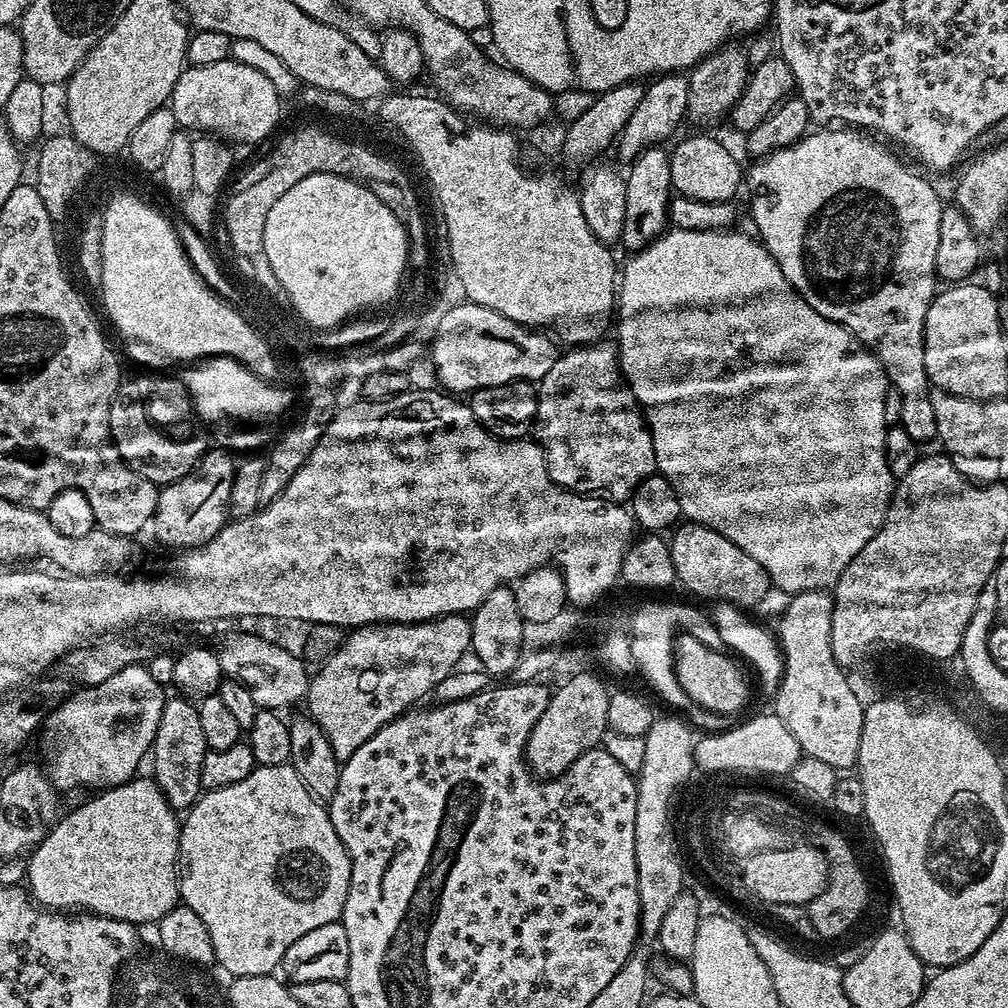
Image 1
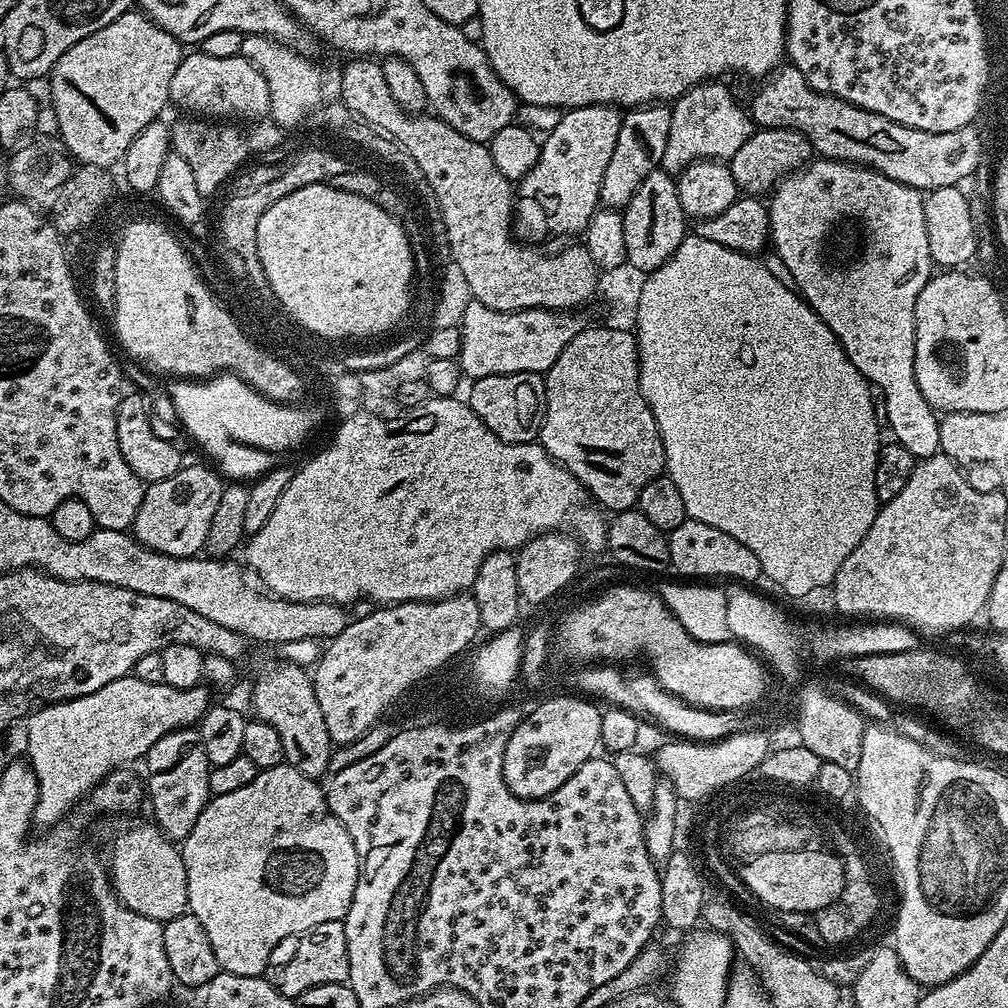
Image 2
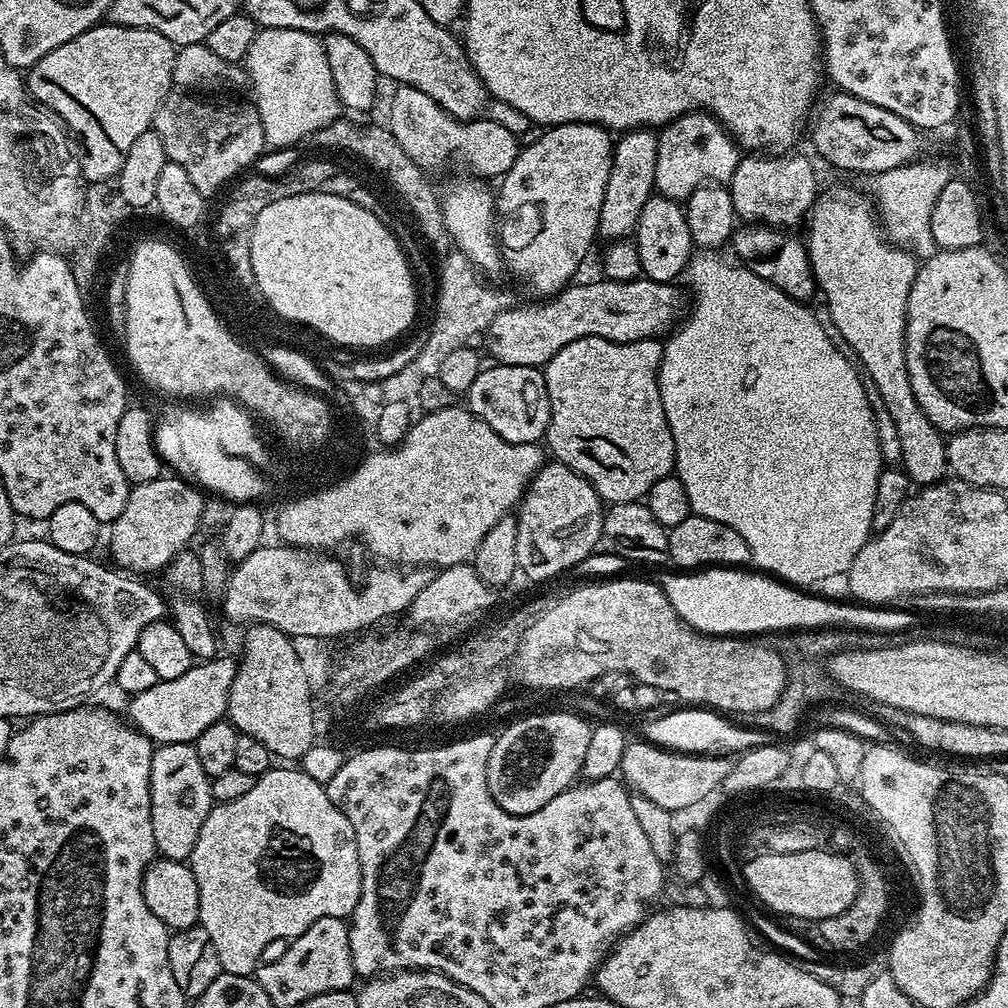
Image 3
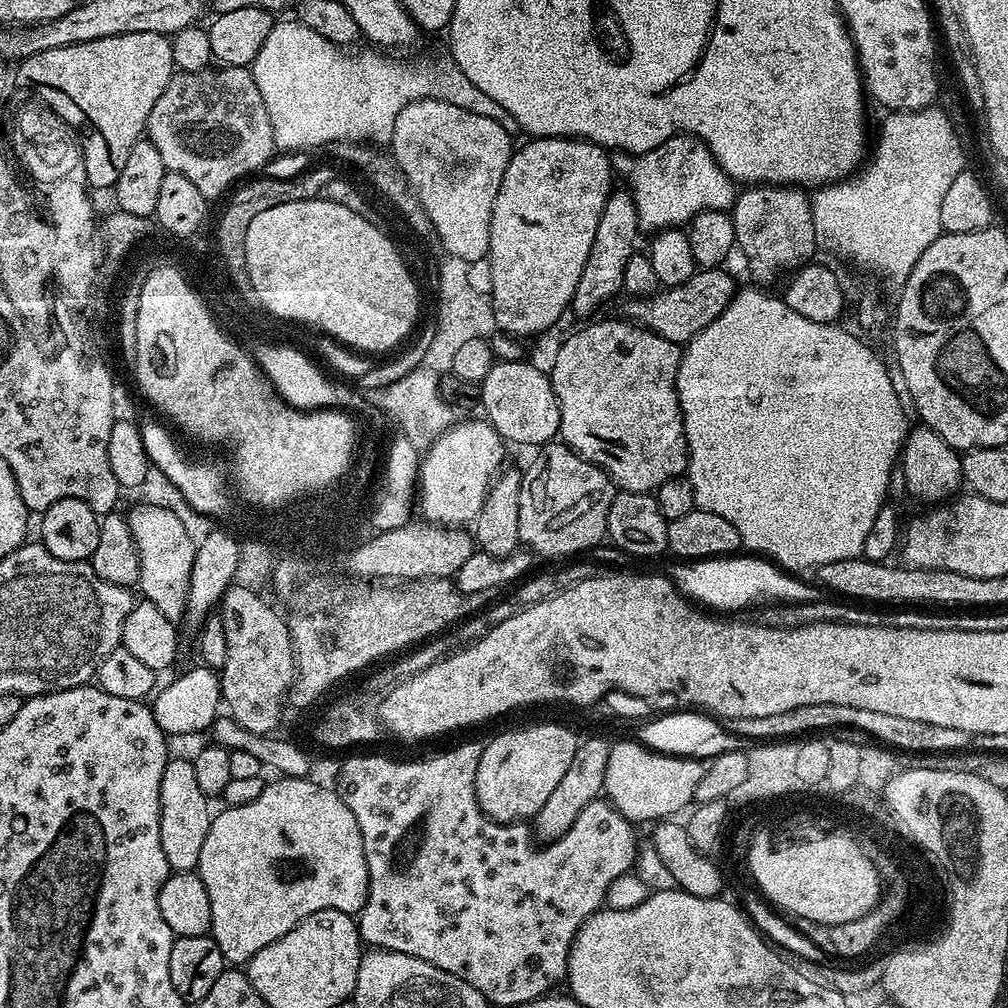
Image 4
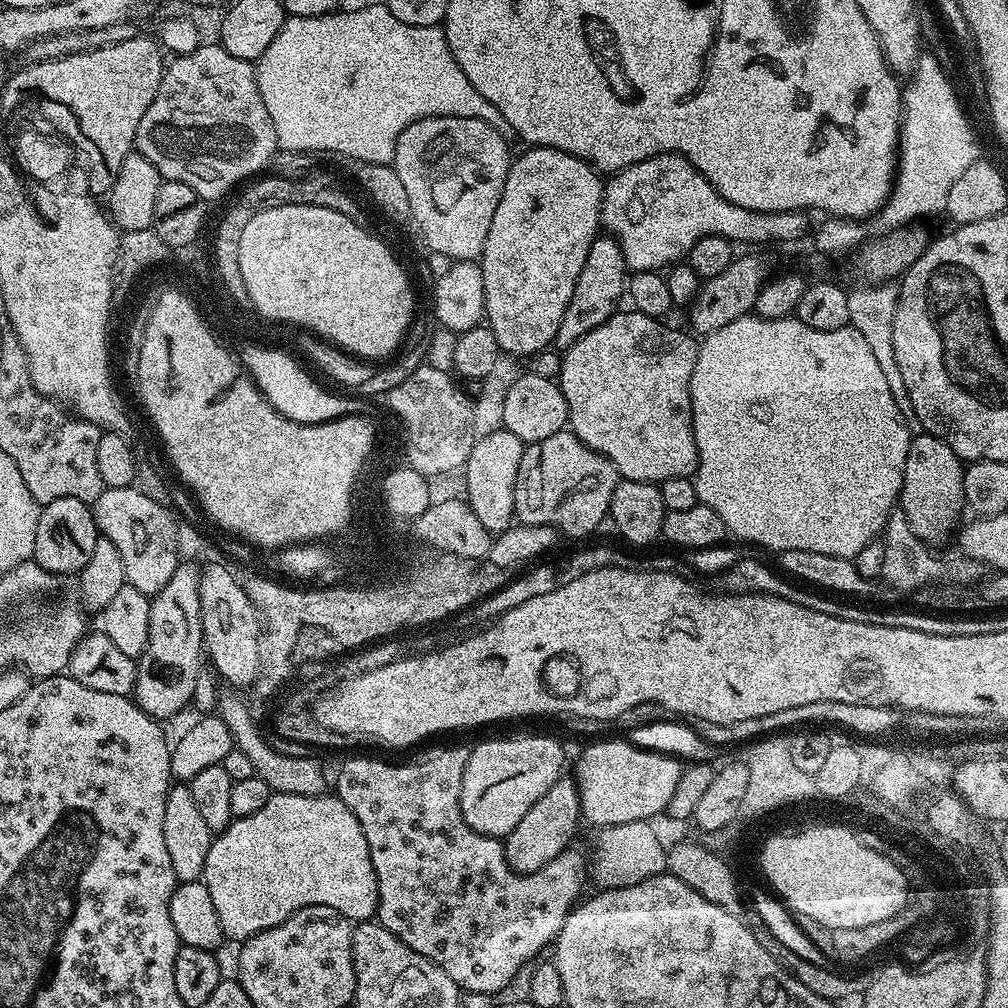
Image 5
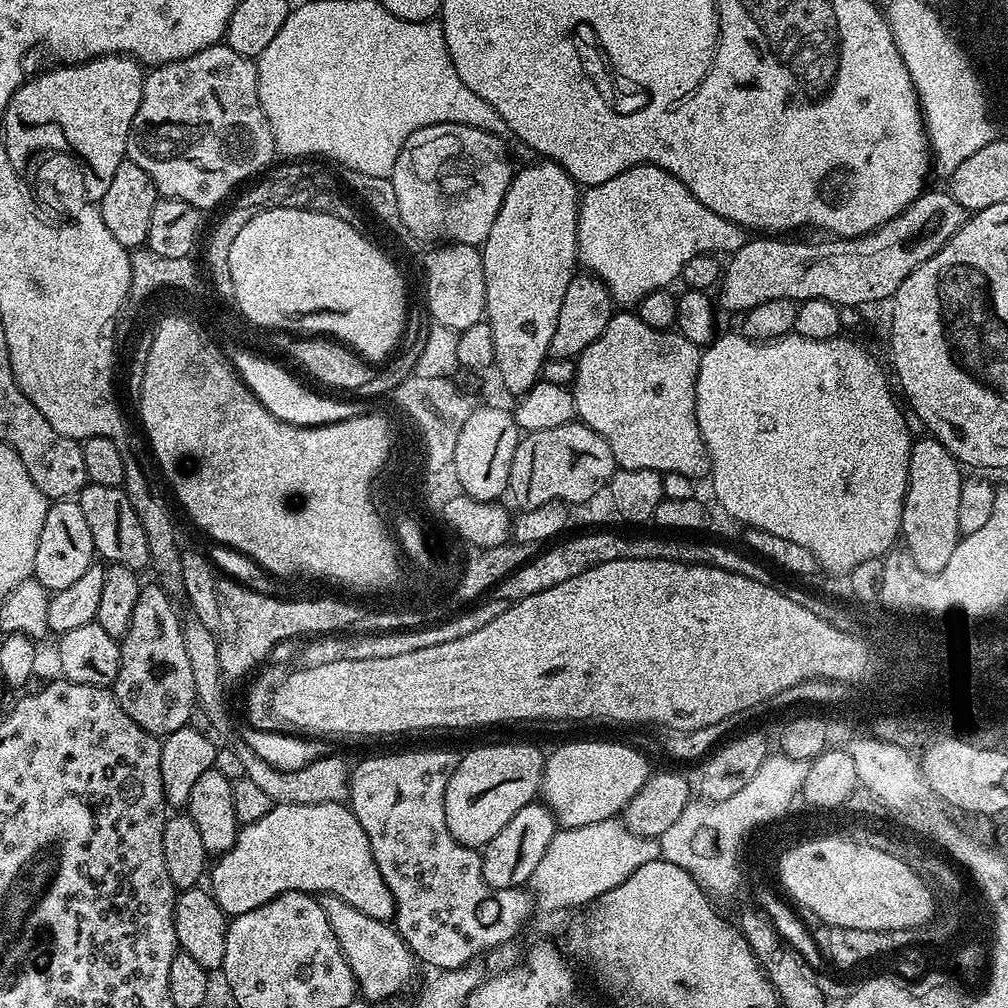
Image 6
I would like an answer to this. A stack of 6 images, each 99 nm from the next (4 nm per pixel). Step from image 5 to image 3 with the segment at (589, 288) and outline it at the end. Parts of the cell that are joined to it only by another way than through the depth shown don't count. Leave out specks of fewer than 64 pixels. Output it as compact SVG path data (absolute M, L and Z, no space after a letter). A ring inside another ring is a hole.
M636 128L632 132L625 132L615 141L610 166L610 179L606 182L606 194L602 198L602 214L598 218L599 235L605 236L605 241L623 240L631 237L638 226L638 218L642 218L642 206L654 194L654 166L658 162L658 136L655 131L647 128Z

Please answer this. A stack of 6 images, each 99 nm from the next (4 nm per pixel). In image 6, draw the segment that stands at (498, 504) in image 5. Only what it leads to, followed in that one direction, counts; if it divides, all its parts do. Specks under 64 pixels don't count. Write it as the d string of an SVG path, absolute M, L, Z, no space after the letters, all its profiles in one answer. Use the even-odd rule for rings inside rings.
M473 407L472 413L466 419L466 426L463 426L458 436L453 464L458 468L459 481L462 482L462 490L465 496L475 500L501 499L500 495L509 491L508 479L510 478L510 464L514 462L514 450L520 445L522 430L516 425L516 417L511 411L504 408L480 408Z

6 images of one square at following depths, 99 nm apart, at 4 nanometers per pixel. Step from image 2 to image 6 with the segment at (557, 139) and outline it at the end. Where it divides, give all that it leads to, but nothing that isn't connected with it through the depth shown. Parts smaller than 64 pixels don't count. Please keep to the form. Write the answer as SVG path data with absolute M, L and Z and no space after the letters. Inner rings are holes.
M541 159L540 164L528 164L513 175L502 200L502 210L490 226L490 234L484 239L482 255L486 274L486 323L494 330L494 365L500 371L500 380L513 398L519 398L541 379L545 360L549 359L550 338L554 338L558 326L558 310L562 310L562 298L566 298L566 286L578 268L578 210L581 189L572 175L561 164Z

